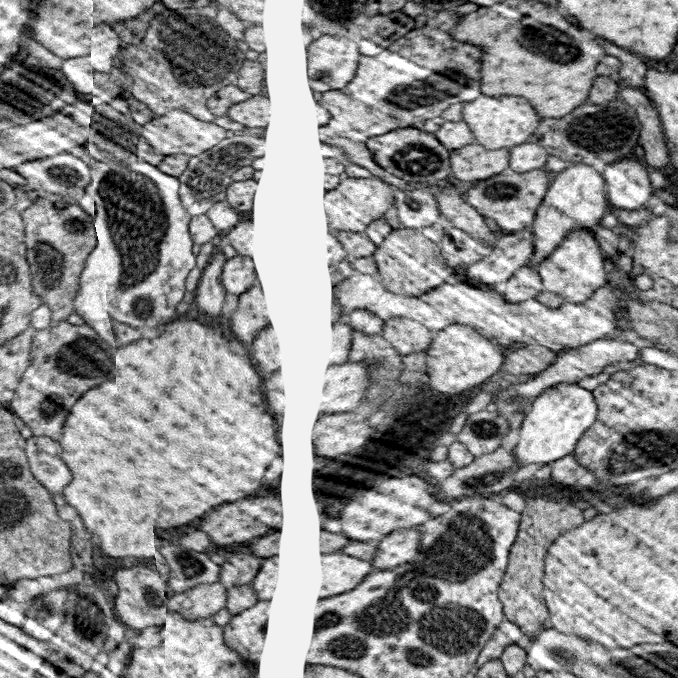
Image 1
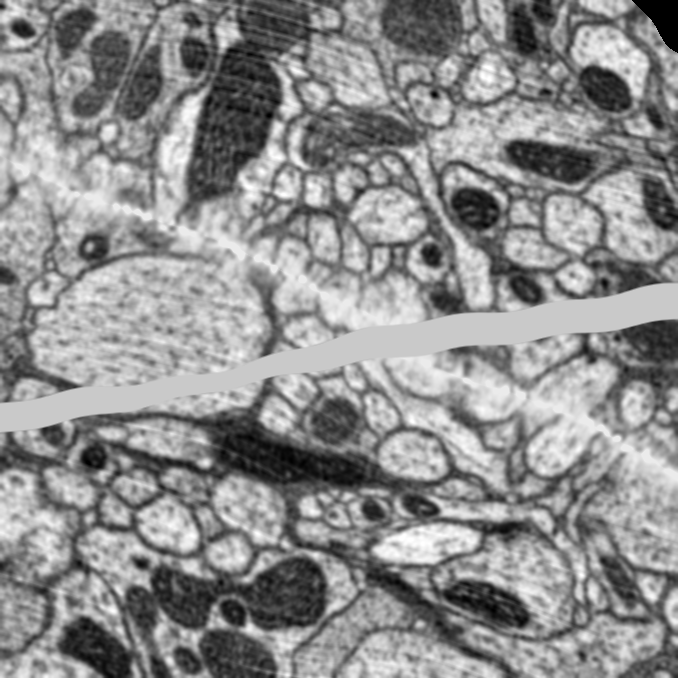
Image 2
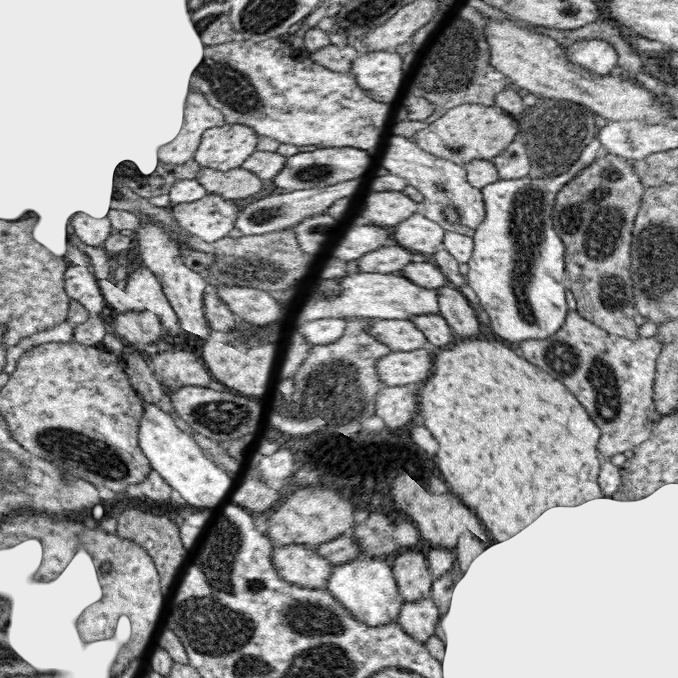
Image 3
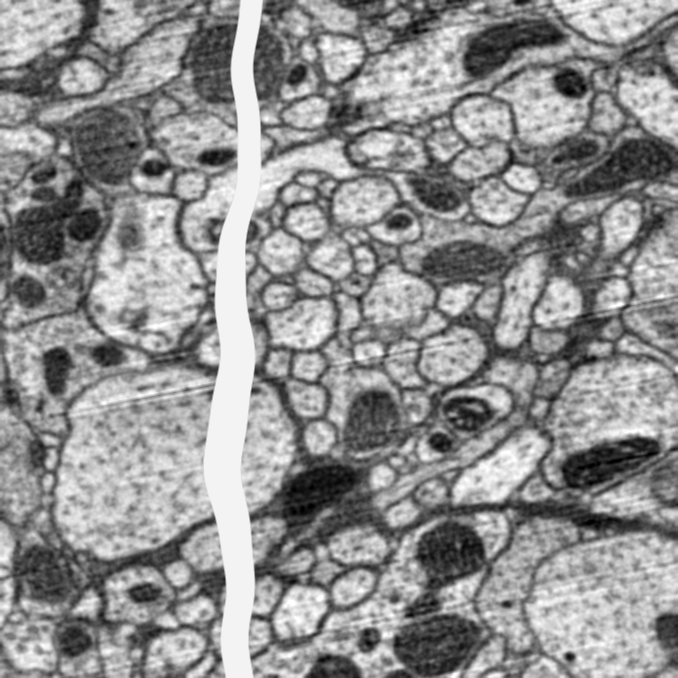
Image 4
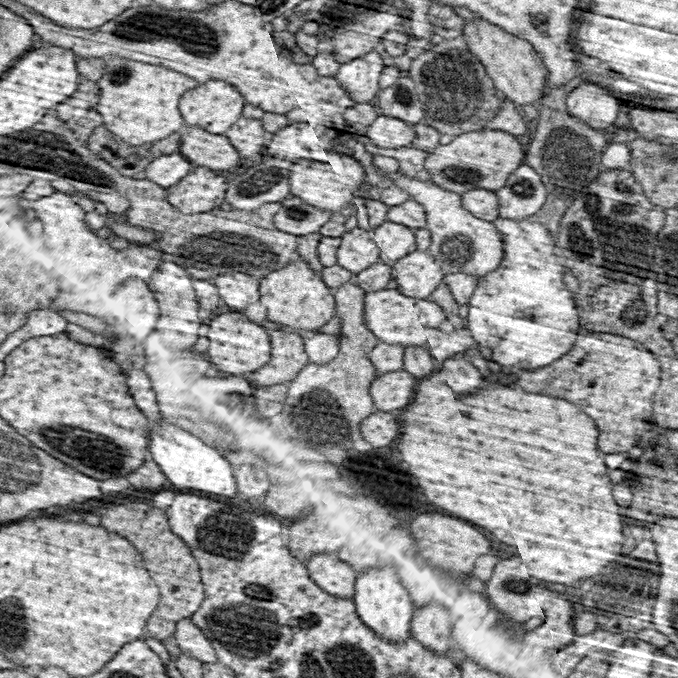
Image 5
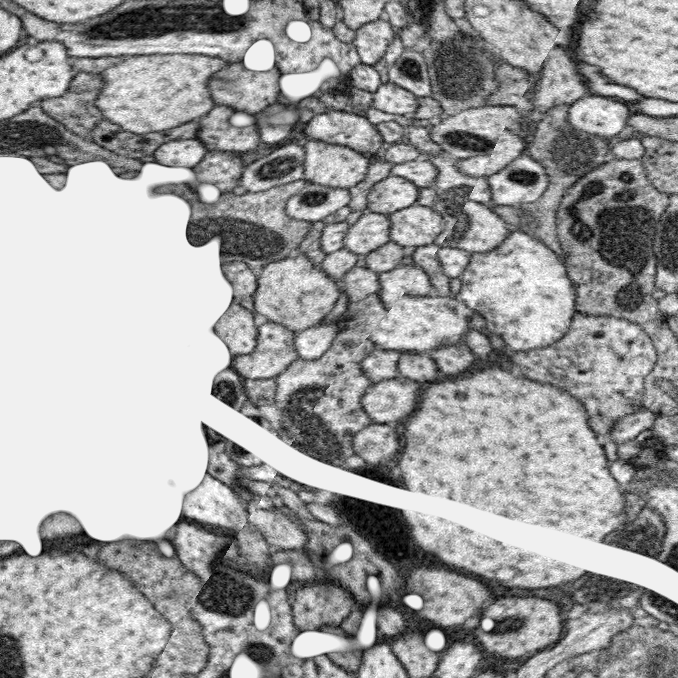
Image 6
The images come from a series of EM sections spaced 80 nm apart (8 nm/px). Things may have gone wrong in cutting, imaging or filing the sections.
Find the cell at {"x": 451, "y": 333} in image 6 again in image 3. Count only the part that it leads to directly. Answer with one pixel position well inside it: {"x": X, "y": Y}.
{"x": 380, "y": 296}

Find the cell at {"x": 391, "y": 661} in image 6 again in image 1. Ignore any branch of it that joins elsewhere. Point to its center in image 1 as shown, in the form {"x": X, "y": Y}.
{"x": 328, "y": 574}

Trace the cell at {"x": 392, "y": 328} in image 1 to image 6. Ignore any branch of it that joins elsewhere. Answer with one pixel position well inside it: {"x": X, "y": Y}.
{"x": 275, "y": 352}

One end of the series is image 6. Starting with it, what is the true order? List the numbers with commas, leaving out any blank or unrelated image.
6, 5, 4, 3, 2, 1

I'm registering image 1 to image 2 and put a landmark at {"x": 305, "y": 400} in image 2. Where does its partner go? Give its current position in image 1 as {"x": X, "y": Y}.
{"x": 343, "y": 395}

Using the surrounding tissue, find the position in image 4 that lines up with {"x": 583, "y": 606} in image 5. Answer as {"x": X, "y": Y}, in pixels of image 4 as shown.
{"x": 88, "y": 587}

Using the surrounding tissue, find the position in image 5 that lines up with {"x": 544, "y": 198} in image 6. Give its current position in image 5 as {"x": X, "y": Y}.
{"x": 544, "y": 213}

